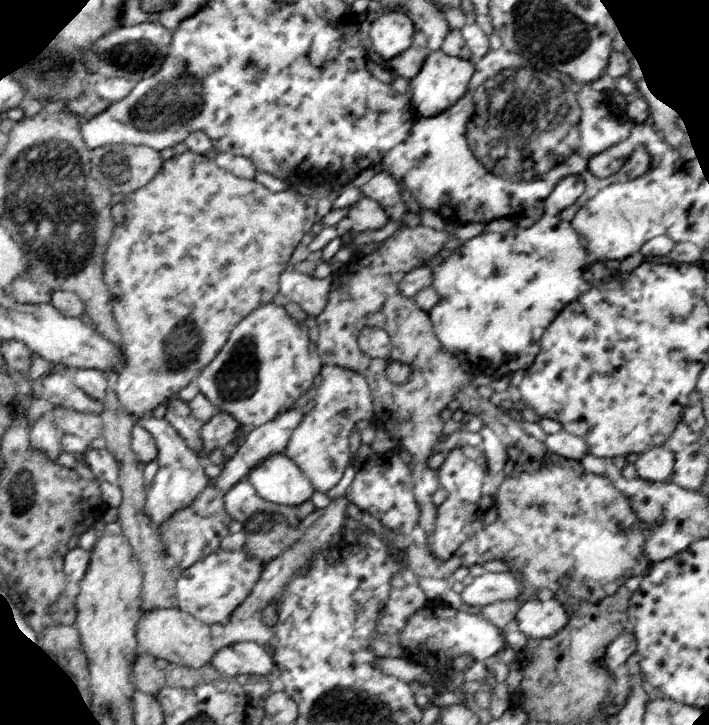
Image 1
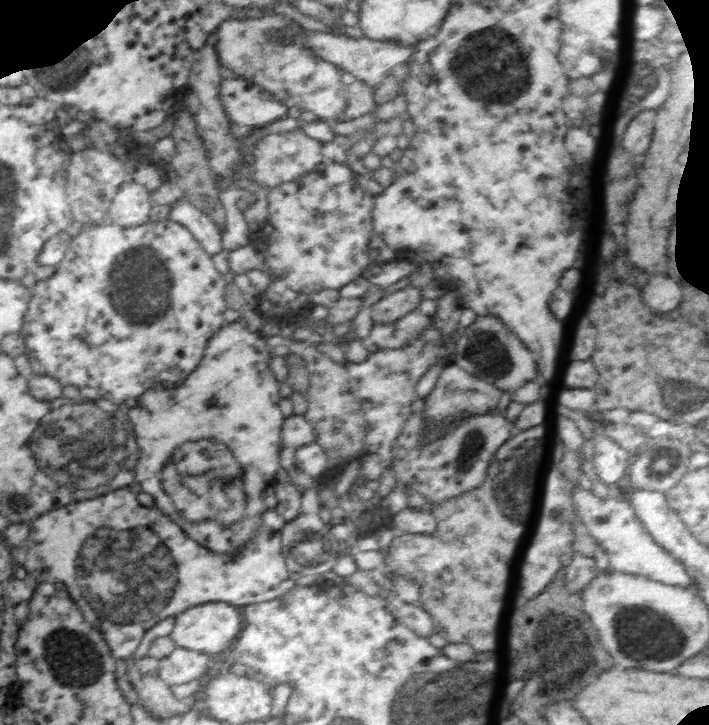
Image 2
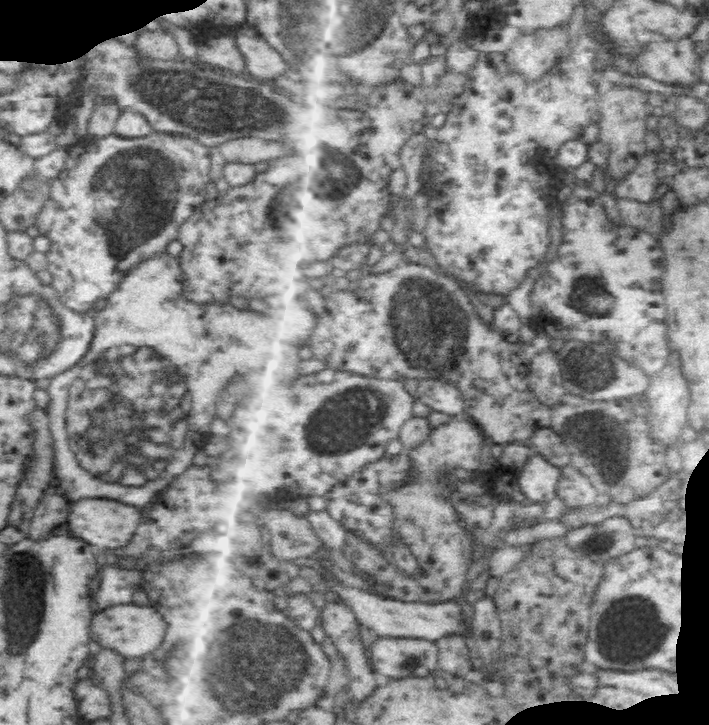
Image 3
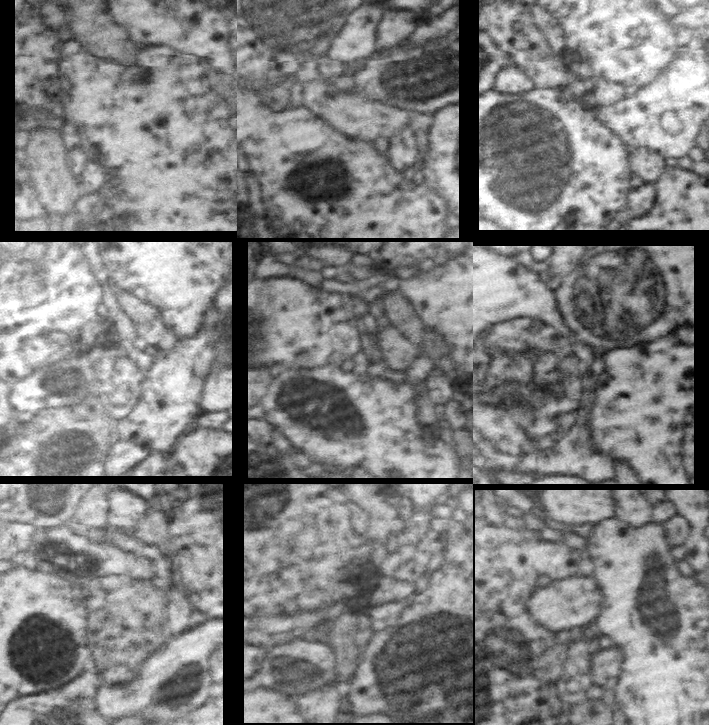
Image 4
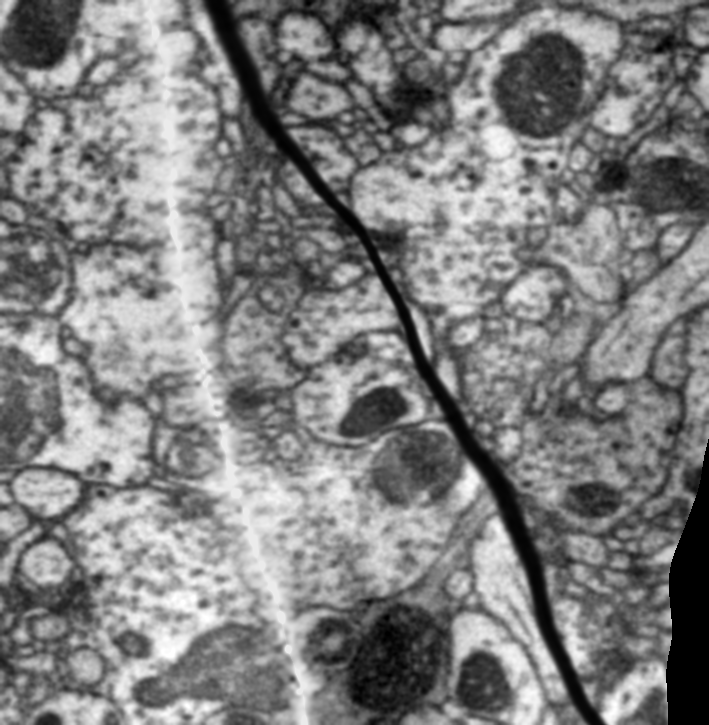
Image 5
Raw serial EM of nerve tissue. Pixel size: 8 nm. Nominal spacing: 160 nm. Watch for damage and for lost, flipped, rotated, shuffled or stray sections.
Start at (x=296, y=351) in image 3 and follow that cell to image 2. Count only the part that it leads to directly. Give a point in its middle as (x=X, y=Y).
(x=333, y=410)

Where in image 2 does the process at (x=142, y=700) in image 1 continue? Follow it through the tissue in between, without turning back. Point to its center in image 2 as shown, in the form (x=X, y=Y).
(x=637, y=139)

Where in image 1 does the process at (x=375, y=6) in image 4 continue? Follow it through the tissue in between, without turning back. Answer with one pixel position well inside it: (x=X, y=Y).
(x=536, y=619)

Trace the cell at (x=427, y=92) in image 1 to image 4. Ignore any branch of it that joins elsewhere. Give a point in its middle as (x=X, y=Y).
(x=571, y=501)

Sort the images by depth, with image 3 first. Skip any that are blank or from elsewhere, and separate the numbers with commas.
3, 4, 2, 5, 1

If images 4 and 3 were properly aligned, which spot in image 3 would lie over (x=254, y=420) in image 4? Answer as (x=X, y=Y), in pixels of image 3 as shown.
(x=429, y=418)

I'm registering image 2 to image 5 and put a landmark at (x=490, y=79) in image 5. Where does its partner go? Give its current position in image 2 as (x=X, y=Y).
(x=448, y=74)

